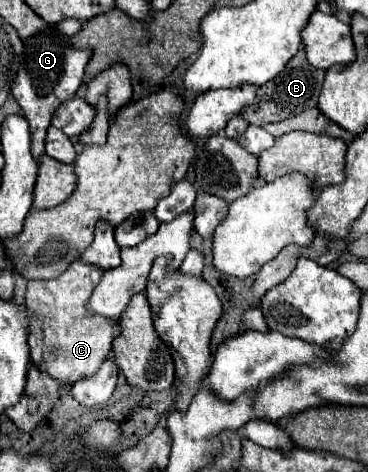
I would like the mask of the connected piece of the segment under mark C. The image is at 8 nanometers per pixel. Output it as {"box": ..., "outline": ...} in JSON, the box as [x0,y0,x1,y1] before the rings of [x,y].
{"box":[25,261,119,387],"outline":[[[73,261],[57,279],[27,281],[25,303],[33,313],[39,313],[35,319],[41,319],[39,335],[35,335],[35,325],[31,325],[31,363],[57,379],[61,387],[71,387],[75,381],[93,375],[111,351],[111,341],[119,335],[119,325],[115,321],[91,315],[85,309],[85,303],[101,277],[103,271],[95,265]]]}

